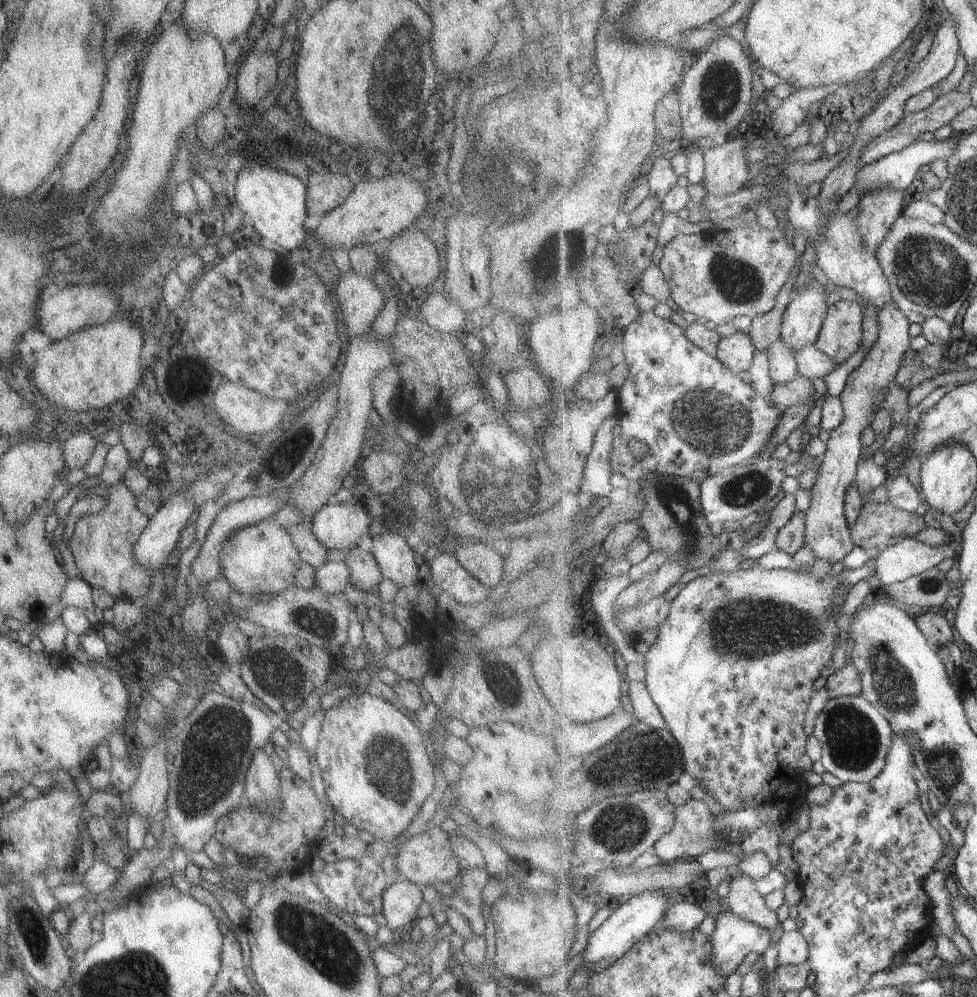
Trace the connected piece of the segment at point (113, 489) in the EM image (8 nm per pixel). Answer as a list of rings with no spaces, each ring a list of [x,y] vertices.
[[[93,480],[93,483],[95,484],[95,488],[97,489],[96,493],[99,493],[102,497],[104,497],[106,506],[104,510],[101,510],[97,514],[92,514],[87,512],[86,514],[81,515],[81,517],[79,517],[78,520],[75,522],[70,540],[68,542],[68,549],[73,556],[75,566],[79,571],[79,574],[81,574],[81,579],[83,579],[91,587],[103,588],[105,592],[108,592],[109,594],[111,594],[112,598],[115,601],[117,601],[118,599],[129,601],[130,598],[139,598],[139,596],[143,597],[144,594],[148,591],[148,586],[150,585],[151,573],[148,573],[146,570],[143,570],[134,561],[134,558],[132,557],[132,546],[134,545],[134,542],[137,540],[139,533],[141,533],[142,530],[145,528],[145,525],[147,524],[148,519],[145,515],[137,511],[137,509],[135,508],[135,496],[131,493],[131,491],[128,491],[125,488],[125,486],[122,483],[122,480],[119,481],[117,484],[111,485],[110,487],[108,485],[101,485],[96,480]]]

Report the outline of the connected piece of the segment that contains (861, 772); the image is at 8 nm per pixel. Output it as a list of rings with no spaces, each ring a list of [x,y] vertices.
[[[864,696],[829,698],[815,724],[814,734],[822,744],[820,761],[827,772],[845,783],[870,783],[885,770],[896,734],[889,720]]]

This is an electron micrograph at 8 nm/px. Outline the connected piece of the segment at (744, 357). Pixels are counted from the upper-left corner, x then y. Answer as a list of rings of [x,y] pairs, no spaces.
[[[735,333],[720,340],[716,357],[737,375],[748,370],[753,364],[755,352],[749,333]]]

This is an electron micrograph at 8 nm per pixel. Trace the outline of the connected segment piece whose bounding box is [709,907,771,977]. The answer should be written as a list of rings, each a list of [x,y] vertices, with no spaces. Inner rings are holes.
[[[722,908],[716,918],[717,928],[709,937],[712,942],[710,963],[718,975],[731,976],[748,954],[763,954],[771,944],[770,932],[754,925],[751,921]]]

